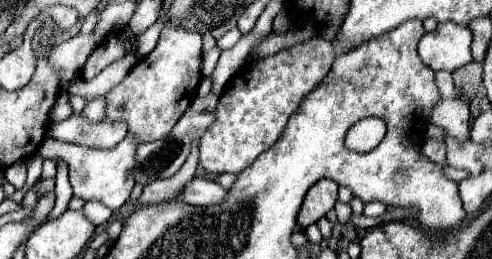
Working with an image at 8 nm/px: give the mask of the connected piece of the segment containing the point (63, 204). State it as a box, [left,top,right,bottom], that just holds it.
[47,160,73,221]

